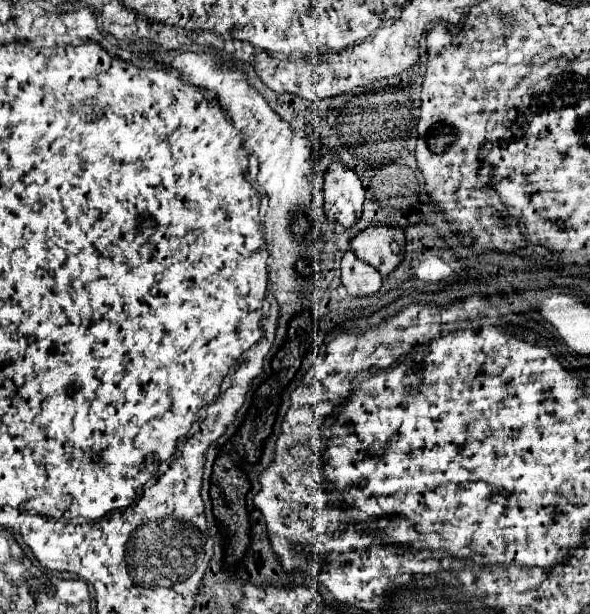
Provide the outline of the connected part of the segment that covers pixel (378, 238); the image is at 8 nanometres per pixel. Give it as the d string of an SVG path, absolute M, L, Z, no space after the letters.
M369 226L351 240L351 250L381 276L389 276L405 256L405 234L401 228Z

